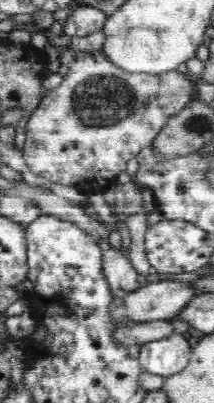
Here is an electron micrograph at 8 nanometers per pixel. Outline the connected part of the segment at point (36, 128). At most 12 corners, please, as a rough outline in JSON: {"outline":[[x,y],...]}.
{"outline":[[77,51],[25,128],[31,173],[104,193],[193,94]]}

